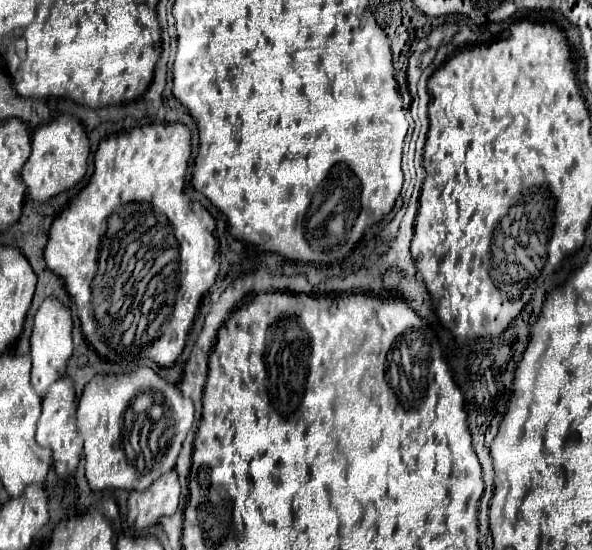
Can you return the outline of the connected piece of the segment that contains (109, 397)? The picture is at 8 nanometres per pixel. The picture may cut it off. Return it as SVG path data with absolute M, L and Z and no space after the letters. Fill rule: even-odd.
M142 366L130 374L96 374L84 388L78 400L78 428L84 432L84 458L86 478L90 488L96 490L142 490L158 476L170 472L176 464L182 442L194 420L194 404L178 392L176 384L166 382L152 368ZM138 396L148 396L148 402L136 406Z

